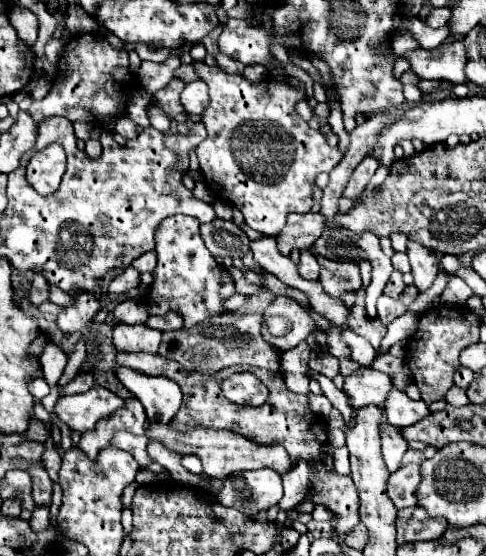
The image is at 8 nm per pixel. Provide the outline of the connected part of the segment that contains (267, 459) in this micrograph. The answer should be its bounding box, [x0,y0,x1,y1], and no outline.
[145,423,291,479]

